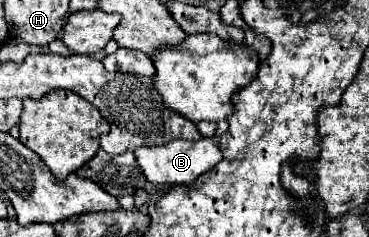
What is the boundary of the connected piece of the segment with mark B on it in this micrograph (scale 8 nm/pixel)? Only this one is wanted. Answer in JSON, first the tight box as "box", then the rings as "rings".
{"box":[134,138,222,184],"rings":[[[200,138],[200,140],[172,140],[164,146],[140,146],[134,150],[136,162],[142,168],[144,176],[154,184],[192,184],[200,174],[212,170],[220,160],[222,152],[218,144],[212,138]]]}

